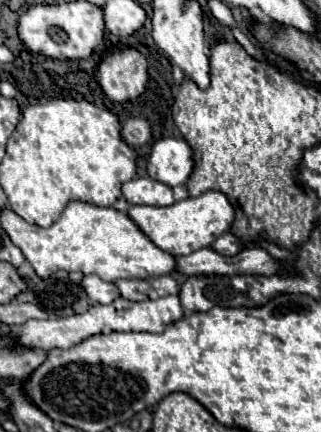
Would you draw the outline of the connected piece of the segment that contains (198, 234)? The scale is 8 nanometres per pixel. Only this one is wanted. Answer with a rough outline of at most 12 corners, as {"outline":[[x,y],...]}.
{"outline":[[206,191],[128,215],[162,251],[210,247],[234,221],[234,205]]}

